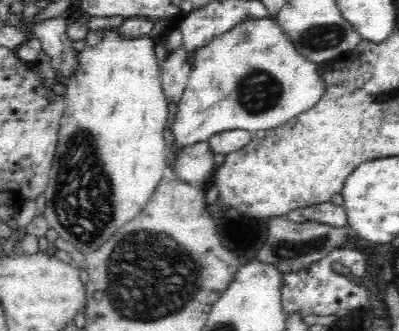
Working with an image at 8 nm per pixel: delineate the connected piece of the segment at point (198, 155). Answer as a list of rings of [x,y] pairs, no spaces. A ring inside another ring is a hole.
[[[207,142],[174,151],[174,172],[184,182],[205,188],[214,171],[214,153]]]

